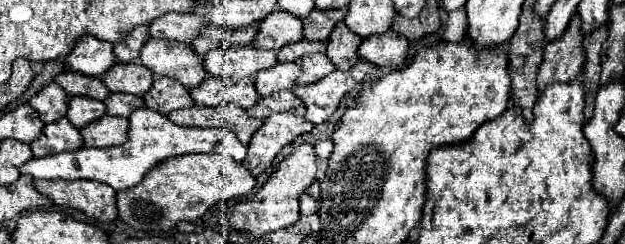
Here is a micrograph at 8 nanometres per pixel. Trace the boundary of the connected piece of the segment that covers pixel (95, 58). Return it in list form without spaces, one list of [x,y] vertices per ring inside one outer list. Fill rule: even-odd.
[[[81,37],[69,55],[65,55],[65,65],[81,75],[97,77],[103,75],[113,63],[113,45],[97,37]]]

